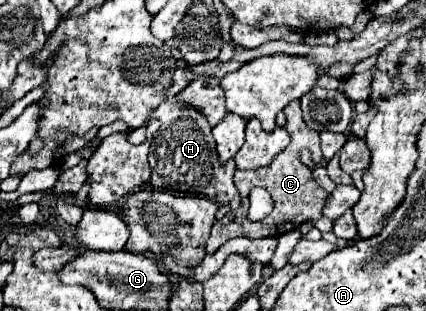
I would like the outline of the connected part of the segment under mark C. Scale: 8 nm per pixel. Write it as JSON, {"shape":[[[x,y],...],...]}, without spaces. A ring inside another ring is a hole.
{"shape":[[[294,100],[290,102],[286,108],[284,108],[284,114],[288,118],[286,122],[286,130],[290,134],[290,144],[286,146],[286,150],[272,162],[272,166],[266,166],[266,168],[258,168],[258,170],[236,170],[234,174],[234,184],[242,196],[242,206],[234,212],[228,212],[224,218],[216,220],[214,226],[212,226],[212,234],[206,242],[206,254],[214,254],[224,242],[236,238],[236,236],[248,236],[248,238],[266,238],[266,236],[278,236],[284,232],[284,224],[294,224],[298,222],[304,224],[304,222],[310,222],[310,220],[318,220],[322,218],[320,210],[324,208],[324,198],[328,198],[328,192],[324,192],[320,188],[318,182],[312,180],[312,170],[302,166],[300,164],[300,150],[302,148],[308,148],[312,152],[312,160],[314,164],[320,164],[322,162],[322,152],[320,152],[320,138],[318,138],[318,132],[308,128],[304,118],[302,118],[302,110],[300,110],[300,100]],[[254,186],[260,186],[260,188],[266,188],[274,200],[274,210],[260,222],[250,222],[246,218],[246,212],[248,212],[248,192],[254,188]]]}

